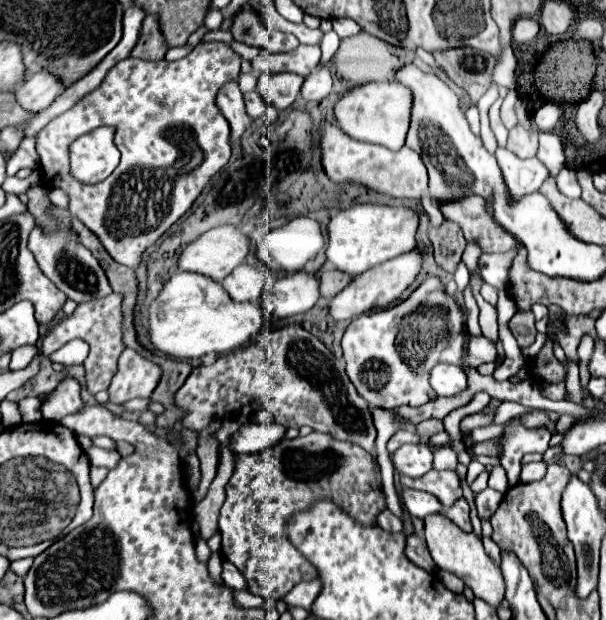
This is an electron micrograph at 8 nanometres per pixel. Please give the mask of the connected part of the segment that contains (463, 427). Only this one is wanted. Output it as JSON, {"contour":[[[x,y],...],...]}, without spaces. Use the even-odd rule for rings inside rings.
{"contour":[[[492,399],[484,411],[464,417],[464,419],[462,419],[462,423],[460,423],[460,431],[462,431],[462,435],[470,433],[470,431],[472,431],[472,429],[476,429],[476,427],[492,425],[492,423],[494,423],[494,413],[496,413],[498,405],[500,405],[500,401],[498,401],[498,399]]]}

